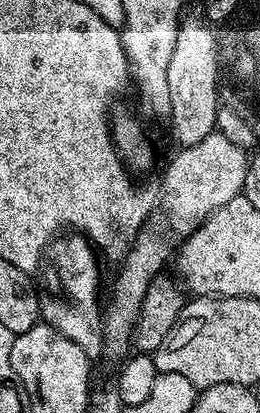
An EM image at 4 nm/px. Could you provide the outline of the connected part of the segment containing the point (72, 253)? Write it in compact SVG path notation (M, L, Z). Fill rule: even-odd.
M69 234L56 239L49 249L59 282L72 302L51 302L44 305L44 321L75 344L83 348L91 362L104 355L101 334L101 304L99 300L99 259L96 249L84 235Z

